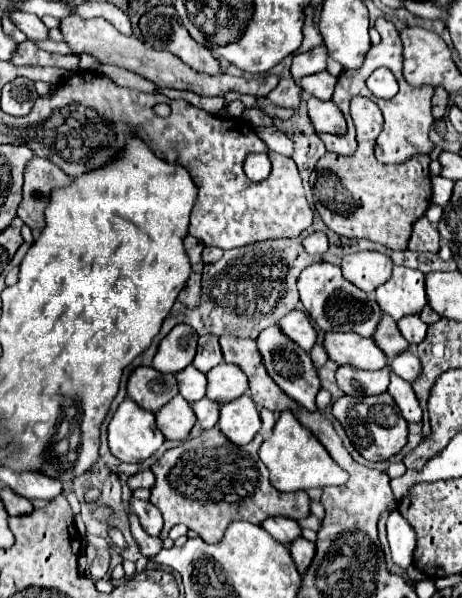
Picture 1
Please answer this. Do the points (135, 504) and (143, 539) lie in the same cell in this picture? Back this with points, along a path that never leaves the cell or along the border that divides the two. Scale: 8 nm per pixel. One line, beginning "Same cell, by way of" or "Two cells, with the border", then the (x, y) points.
Two cells, with the border (129, 515), (137, 516), (137, 518), (139, 519), (139, 524), (142, 526), (142, 529), (144, 529), (144, 531), (148, 533), (148, 535), (160, 536)

